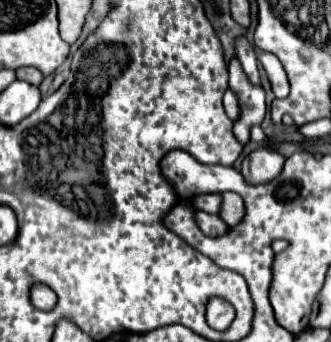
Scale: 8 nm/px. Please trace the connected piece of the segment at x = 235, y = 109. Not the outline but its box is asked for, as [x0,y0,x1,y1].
[223,89,241,121]

